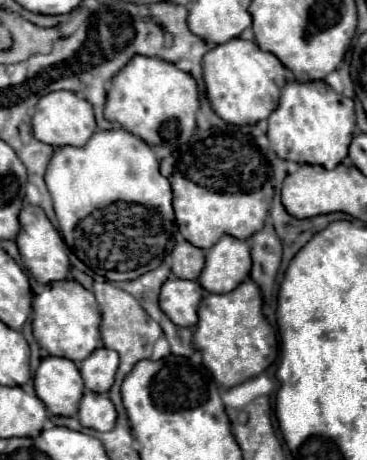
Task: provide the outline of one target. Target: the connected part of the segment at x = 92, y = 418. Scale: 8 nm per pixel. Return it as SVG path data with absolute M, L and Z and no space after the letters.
M85 392L79 408L79 422L85 428L107 432L115 426L117 414L109 396L97 392Z

